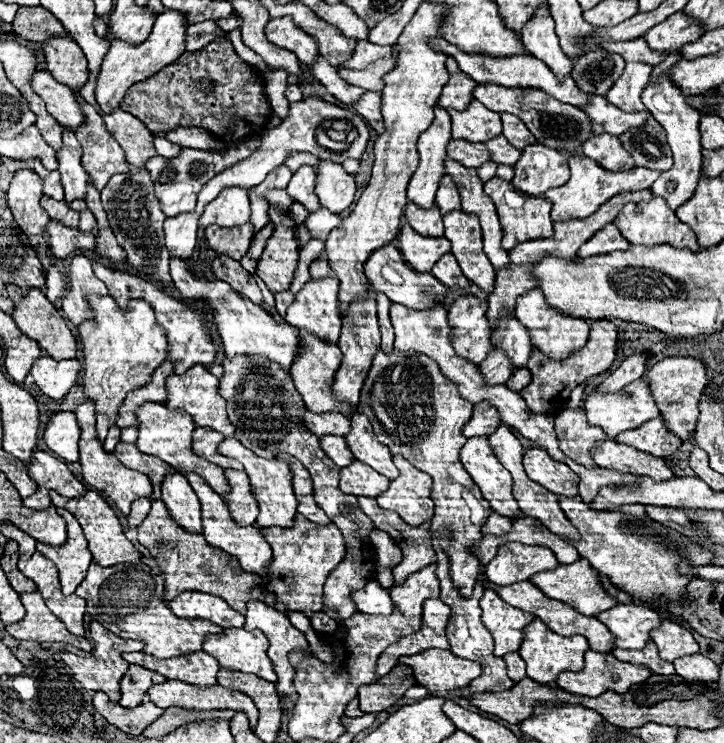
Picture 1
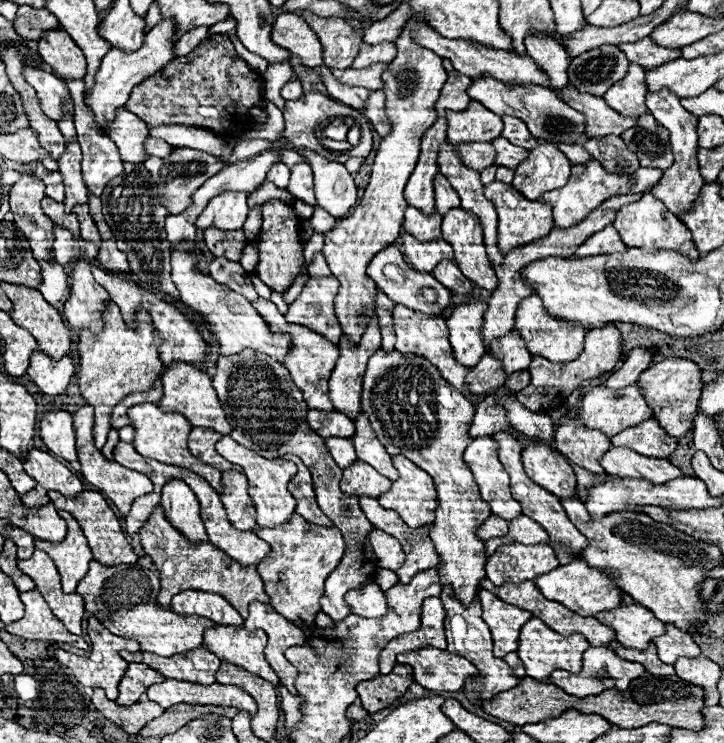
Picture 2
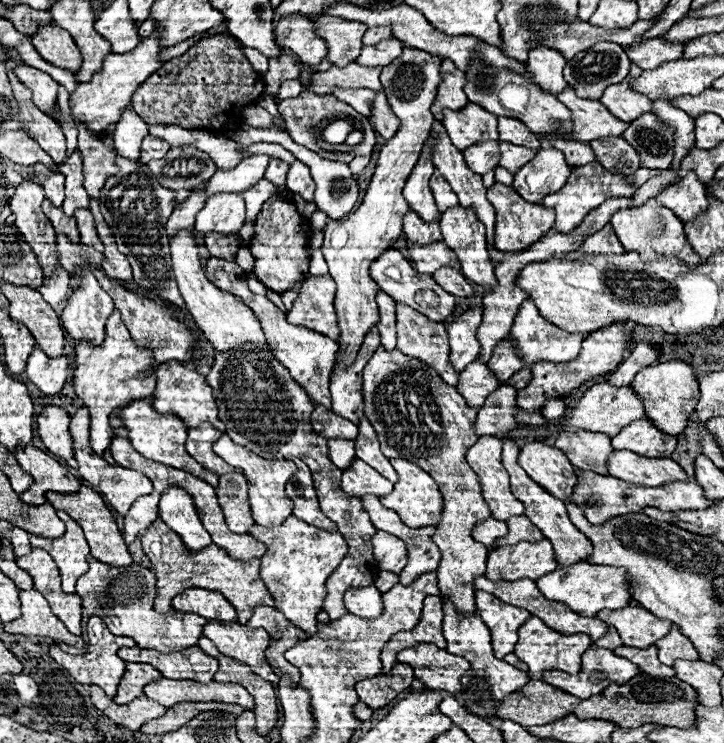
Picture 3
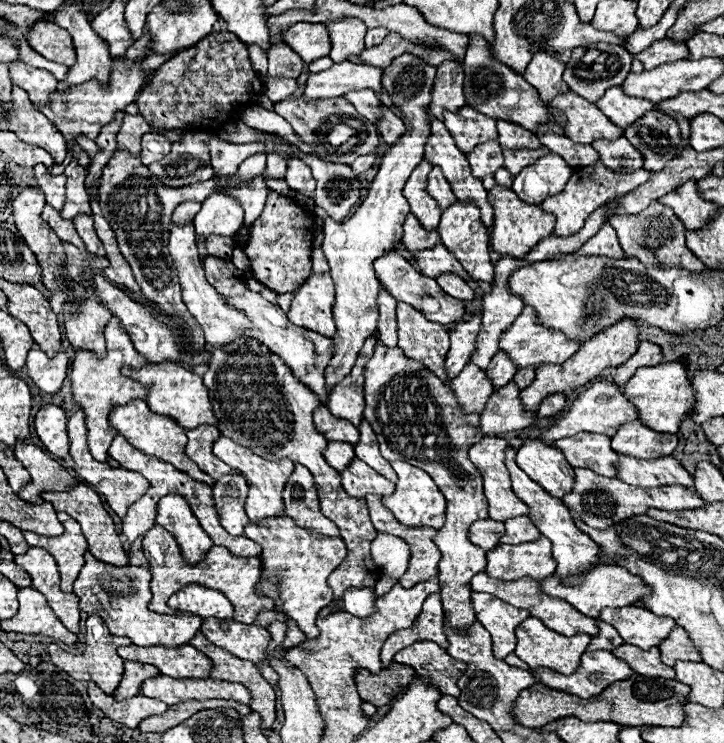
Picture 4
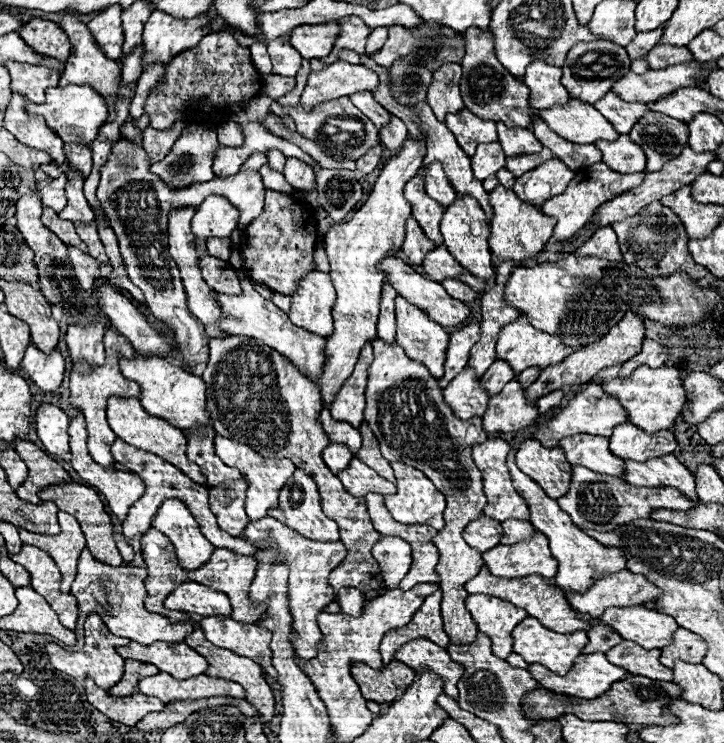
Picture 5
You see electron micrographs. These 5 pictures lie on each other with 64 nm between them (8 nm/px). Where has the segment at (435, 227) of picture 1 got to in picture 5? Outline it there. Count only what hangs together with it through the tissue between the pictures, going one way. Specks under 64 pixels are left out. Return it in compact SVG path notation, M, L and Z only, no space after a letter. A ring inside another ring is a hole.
M410 216L406 220L406 240L402 244L402 252L408 256L410 264L420 266L424 256L426 256L426 252L430 252L434 248L436 248L436 244L422 232L418 222Z

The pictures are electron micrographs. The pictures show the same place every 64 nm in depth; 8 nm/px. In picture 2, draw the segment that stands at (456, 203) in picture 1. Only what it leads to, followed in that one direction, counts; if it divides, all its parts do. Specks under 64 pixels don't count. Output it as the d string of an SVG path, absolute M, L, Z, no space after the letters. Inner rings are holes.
M438 174L434 180L434 188L436 188L436 212L438 214L446 214L450 208L458 208L458 194L456 190L450 186L450 182Z

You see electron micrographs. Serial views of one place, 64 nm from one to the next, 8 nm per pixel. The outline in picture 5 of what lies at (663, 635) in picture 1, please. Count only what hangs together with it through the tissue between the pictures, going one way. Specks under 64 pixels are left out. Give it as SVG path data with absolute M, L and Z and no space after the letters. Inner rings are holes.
M678 628L672 634L672 642L670 646L662 648L662 656L660 662L668 668L674 666L676 660L684 660L684 662L692 662L692 664L700 664L702 658L706 654L706 642L700 640L696 634L690 634L684 628Z

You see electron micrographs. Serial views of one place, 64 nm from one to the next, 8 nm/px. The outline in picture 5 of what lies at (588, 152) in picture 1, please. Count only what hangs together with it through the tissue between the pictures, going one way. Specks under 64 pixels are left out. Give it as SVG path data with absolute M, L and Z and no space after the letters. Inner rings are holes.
M620 136L614 142L598 140L594 146L602 152L602 162L608 164L614 172L620 174L632 174L632 172L644 172L646 168L646 156L634 142L630 142L628 136Z

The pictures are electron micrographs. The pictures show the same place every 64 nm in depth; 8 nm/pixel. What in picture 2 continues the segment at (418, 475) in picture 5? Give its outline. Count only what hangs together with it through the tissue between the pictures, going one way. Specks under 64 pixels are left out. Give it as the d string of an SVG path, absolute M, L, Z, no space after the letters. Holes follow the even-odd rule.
M394 456L392 462L400 472L400 478L392 482L392 488L378 498L380 506L386 510L396 510L412 528L434 522L436 488L430 474L404 456Z

